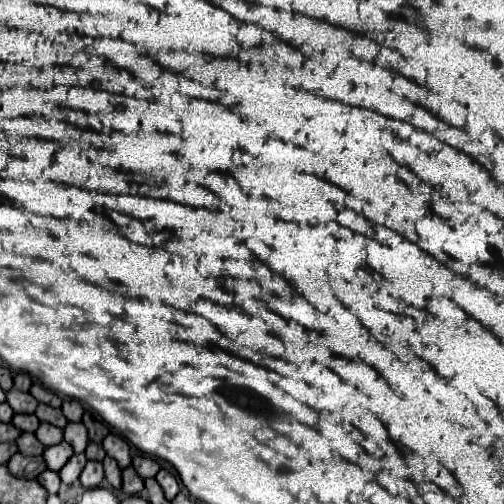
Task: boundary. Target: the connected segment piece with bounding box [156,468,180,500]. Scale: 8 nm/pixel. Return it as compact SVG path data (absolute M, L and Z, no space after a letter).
M162 468L162 470L156 474L156 480L158 480L158 484L164 488L164 494L168 496L168 500L172 500L172 498L180 492L180 484L178 484L178 480L176 480L174 474L168 472L166 468Z

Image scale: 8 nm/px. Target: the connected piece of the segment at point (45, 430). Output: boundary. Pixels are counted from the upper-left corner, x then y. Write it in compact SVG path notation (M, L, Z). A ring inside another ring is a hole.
M42 422L40 428L36 430L36 438L44 444L44 446L54 446L58 442L62 442L62 430L48 424L48 422Z

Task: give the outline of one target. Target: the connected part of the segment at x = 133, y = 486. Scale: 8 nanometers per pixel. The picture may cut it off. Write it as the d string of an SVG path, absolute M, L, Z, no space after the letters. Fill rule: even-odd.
M128 466L128 468L122 470L122 490L128 496L140 494L144 490L144 480L136 474L136 470L132 466Z

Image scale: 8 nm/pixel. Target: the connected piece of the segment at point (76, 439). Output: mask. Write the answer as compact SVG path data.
M70 422L66 428L64 428L64 440L68 444L72 444L74 452L84 452L86 444L88 444L88 434L86 434L86 428L84 424L76 424L76 422Z

